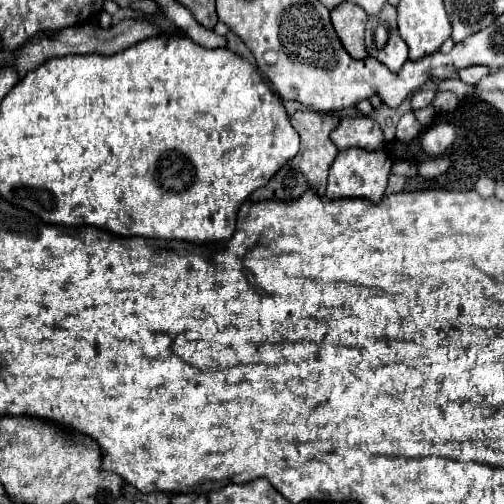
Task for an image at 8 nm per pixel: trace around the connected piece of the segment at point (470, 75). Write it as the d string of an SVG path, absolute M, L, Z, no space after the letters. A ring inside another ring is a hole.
M475 65L475 67L467 67L467 69L461 69L459 71L459 79L467 85L477 85L481 77L485 77L489 73L489 67L481 67L481 65Z

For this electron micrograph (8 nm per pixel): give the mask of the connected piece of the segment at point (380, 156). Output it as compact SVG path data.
M349 147L339 151L335 163L329 171L327 183L327 199L367 199L371 203L379 203L385 195L387 179L391 173L391 161L385 151L367 151L361 147Z

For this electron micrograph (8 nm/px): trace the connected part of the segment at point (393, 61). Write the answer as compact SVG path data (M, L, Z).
M385 5L377 15L367 19L365 47L371 57L391 71L399 71L407 61L407 43L397 31L397 9Z

